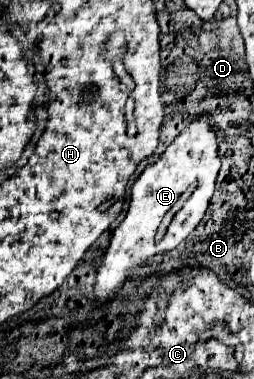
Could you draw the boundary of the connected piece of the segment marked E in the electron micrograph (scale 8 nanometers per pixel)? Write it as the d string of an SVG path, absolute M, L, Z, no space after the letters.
M202 115L188 123L188 127L166 147L162 157L140 173L132 187L130 209L124 221L116 227L110 247L98 269L96 299L100 301L100 307L94 309L96 323L100 323L100 317L104 315L102 305L118 293L130 271L138 269L144 261L158 253L172 251L196 229L214 193L218 169L220 157L214 123L208 115Z

